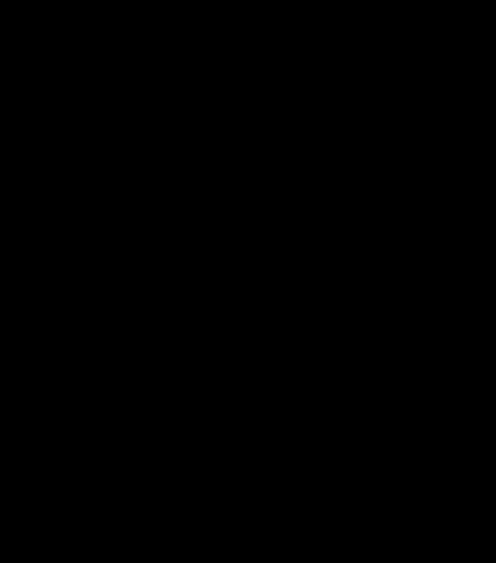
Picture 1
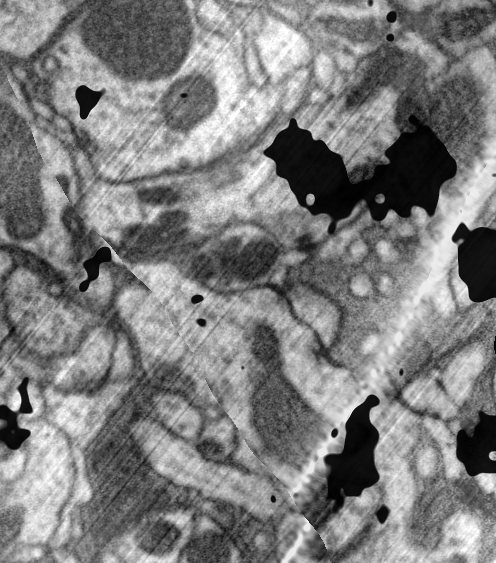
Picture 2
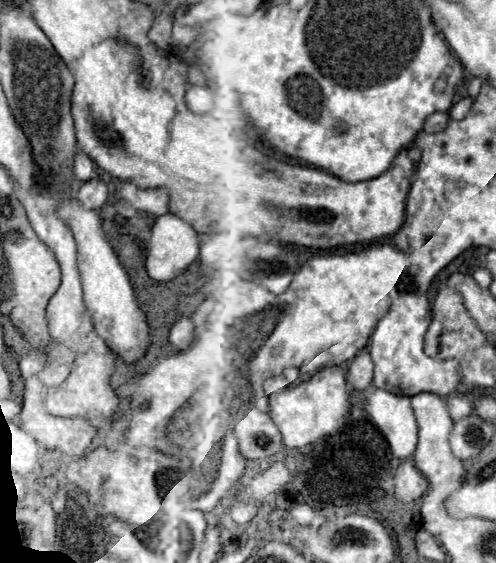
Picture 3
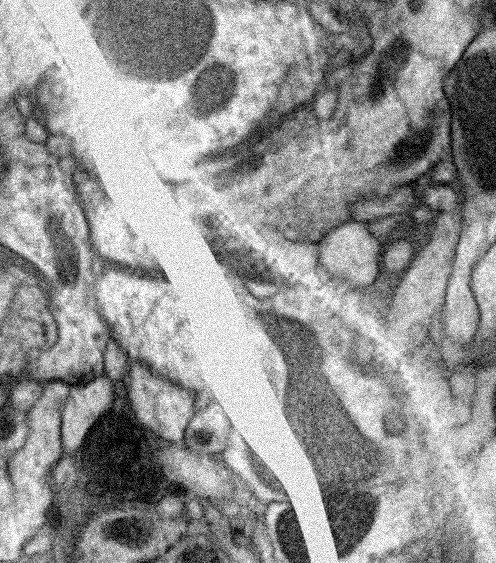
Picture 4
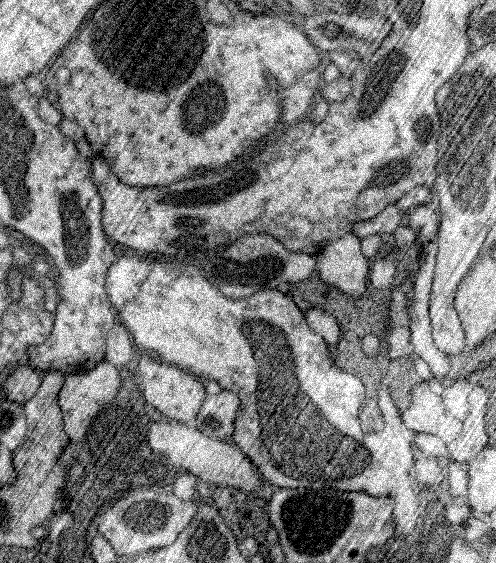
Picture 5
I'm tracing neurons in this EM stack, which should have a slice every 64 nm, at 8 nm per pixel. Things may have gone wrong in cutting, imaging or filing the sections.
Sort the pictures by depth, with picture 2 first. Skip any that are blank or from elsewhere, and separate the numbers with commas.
2, 5, 4, 3

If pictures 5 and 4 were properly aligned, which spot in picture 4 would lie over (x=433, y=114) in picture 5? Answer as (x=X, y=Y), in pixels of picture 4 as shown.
(x=442, y=99)

